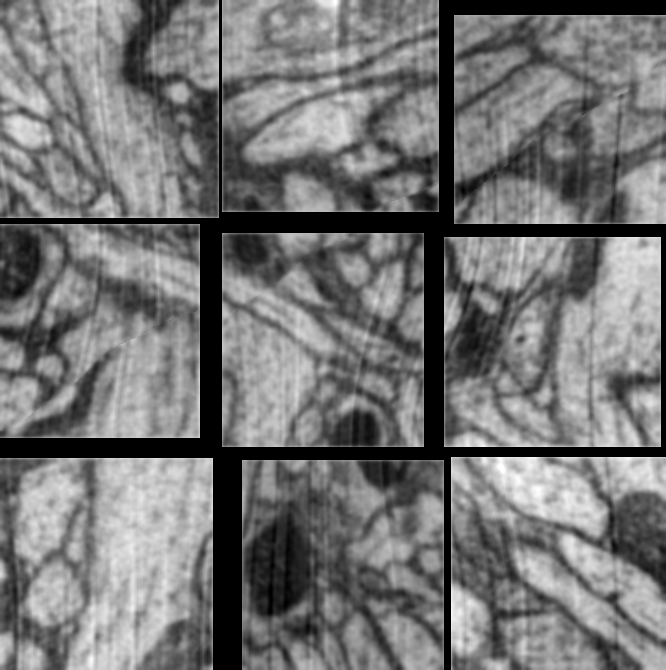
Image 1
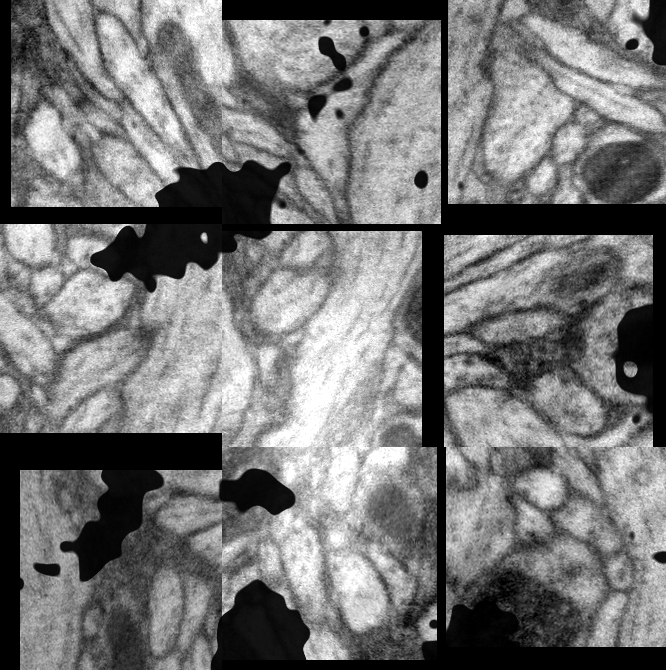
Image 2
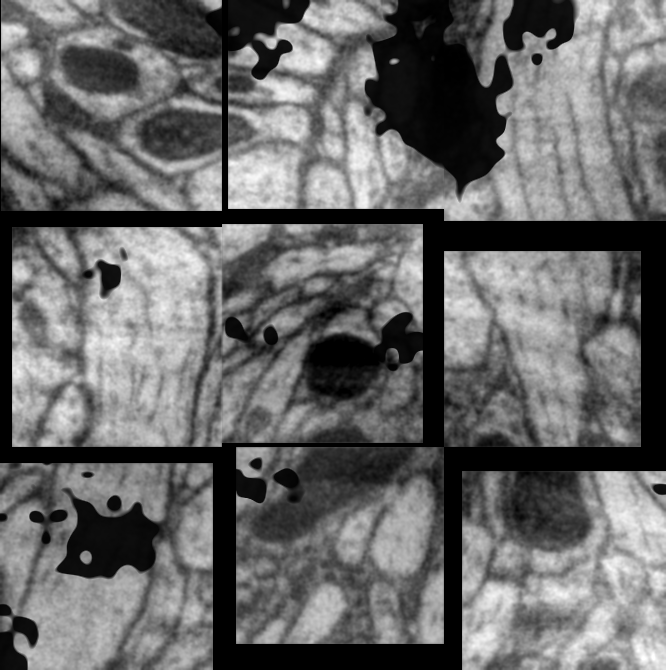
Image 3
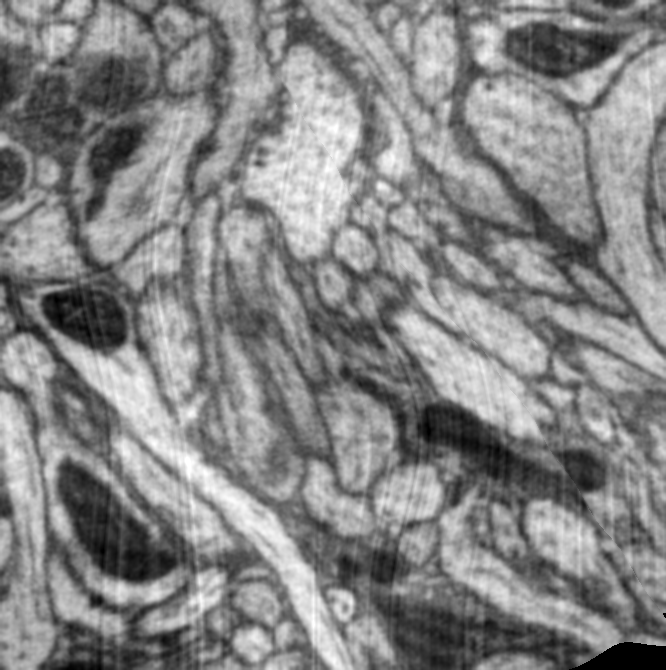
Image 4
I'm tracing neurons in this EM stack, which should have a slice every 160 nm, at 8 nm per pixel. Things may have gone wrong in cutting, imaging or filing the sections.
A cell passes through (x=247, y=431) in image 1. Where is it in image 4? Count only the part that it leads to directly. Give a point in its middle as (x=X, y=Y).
(x=306, y=174)

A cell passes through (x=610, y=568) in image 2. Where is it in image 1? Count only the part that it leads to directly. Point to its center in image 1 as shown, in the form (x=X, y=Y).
(x=108, y=209)

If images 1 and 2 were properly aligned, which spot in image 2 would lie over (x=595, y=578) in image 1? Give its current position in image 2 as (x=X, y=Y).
(x=133, y=100)

